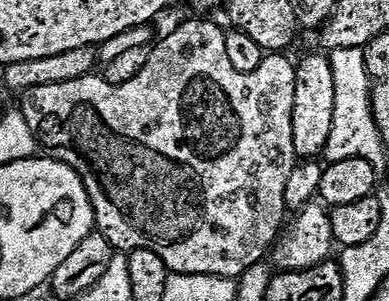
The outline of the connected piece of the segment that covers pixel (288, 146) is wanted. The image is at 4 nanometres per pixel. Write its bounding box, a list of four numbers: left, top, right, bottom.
[19,18,299,280]

